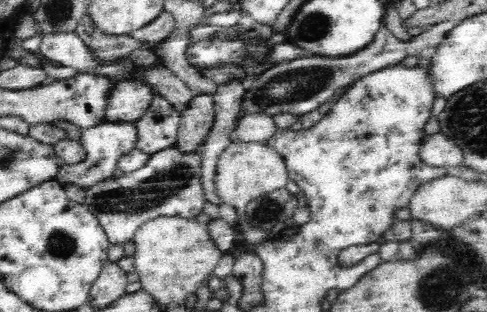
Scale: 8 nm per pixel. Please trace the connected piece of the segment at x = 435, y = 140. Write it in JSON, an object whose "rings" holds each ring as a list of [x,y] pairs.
{"rings":[[[438,131],[426,135],[418,148],[421,162],[433,168],[449,169],[455,167],[460,161],[460,150],[452,143],[450,138]]]}

